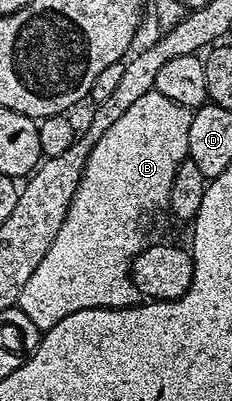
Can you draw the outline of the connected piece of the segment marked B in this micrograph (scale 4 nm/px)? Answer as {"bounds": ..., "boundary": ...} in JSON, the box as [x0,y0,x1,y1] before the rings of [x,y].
{"bounds":[16,91,193,331],"boundary":[[[153,91],[142,95],[142,99],[137,99],[111,125],[110,131],[106,131],[106,135],[102,135],[102,139],[98,139],[98,143],[94,143],[94,151],[90,151],[88,162],[84,168],[84,174],[80,180],[80,186],[70,203],[66,219],[62,223],[58,235],[54,235],[54,243],[50,247],[50,251],[46,251],[46,255],[42,255],[42,263],[38,263],[38,267],[34,267],[34,275],[30,275],[30,279],[26,279],[26,287],[22,287],[22,291],[16,300],[16,305],[24,312],[26,319],[30,319],[30,323],[34,323],[34,327],[38,327],[42,331],[49,329],[54,327],[54,323],[66,319],[66,315],[74,315],[74,311],[82,311],[83,309],[131,309],[133,305],[141,300],[140,292],[136,290],[132,282],[132,274],[130,272],[132,261],[143,251],[145,245],[149,244],[148,224],[151,223],[156,209],[161,208],[163,210],[167,206],[170,199],[170,183],[174,183],[174,171],[178,171],[180,164],[187,158],[192,115],[193,110],[186,109],[183,105],[166,99],[166,95]]]}

